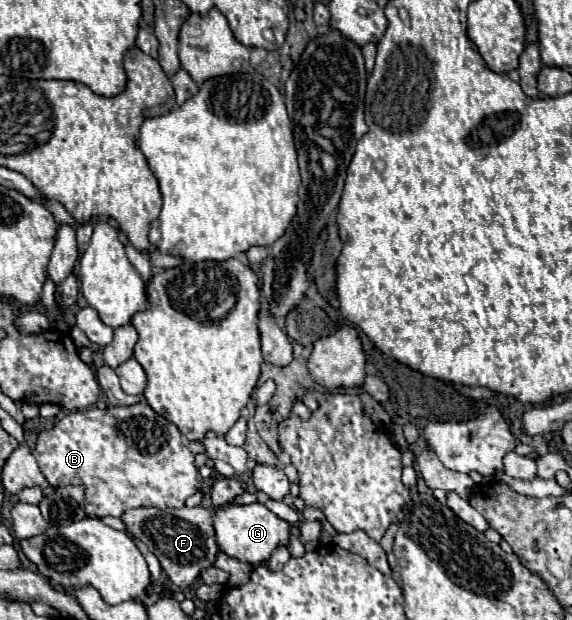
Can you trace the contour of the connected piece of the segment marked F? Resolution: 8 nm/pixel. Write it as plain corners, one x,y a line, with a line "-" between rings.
184,506
184,508
166,508
166,510
132,508
132,510
126,510
120,518
126,524
126,530
130,532
130,536
136,540
142,540
150,548
150,552
158,556
166,576
180,588
190,586
198,578
200,570
212,566
218,554
210,508
204,508
204,506
196,506
196,508

